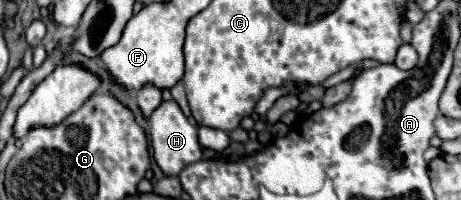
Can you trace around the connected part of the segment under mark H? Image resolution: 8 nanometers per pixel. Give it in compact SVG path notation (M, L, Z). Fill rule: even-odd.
M163 101L149 117L149 125L151 125L151 145L153 145L153 157L157 161L157 165L163 169L163 173L167 175L177 175L185 165L193 163L193 161L201 161L203 159L203 151L199 145L199 137L197 137L197 127L189 123L189 119L183 115L181 107L177 105L177 101Z

